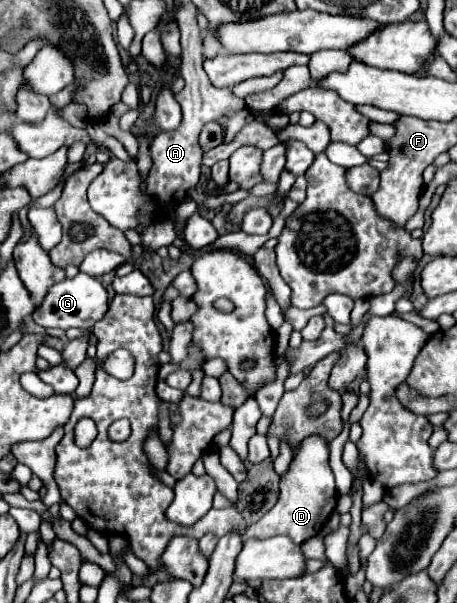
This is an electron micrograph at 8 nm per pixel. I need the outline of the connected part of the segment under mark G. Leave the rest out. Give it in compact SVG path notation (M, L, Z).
M77 273L73 279L63 279L59 283L55 283L53 287L49 287L47 295L43 297L41 305L33 311L33 321L45 329L89 329L93 327L99 319L103 319L103 315L107 313L107 291L101 285L99 279L85 275L85 273Z

